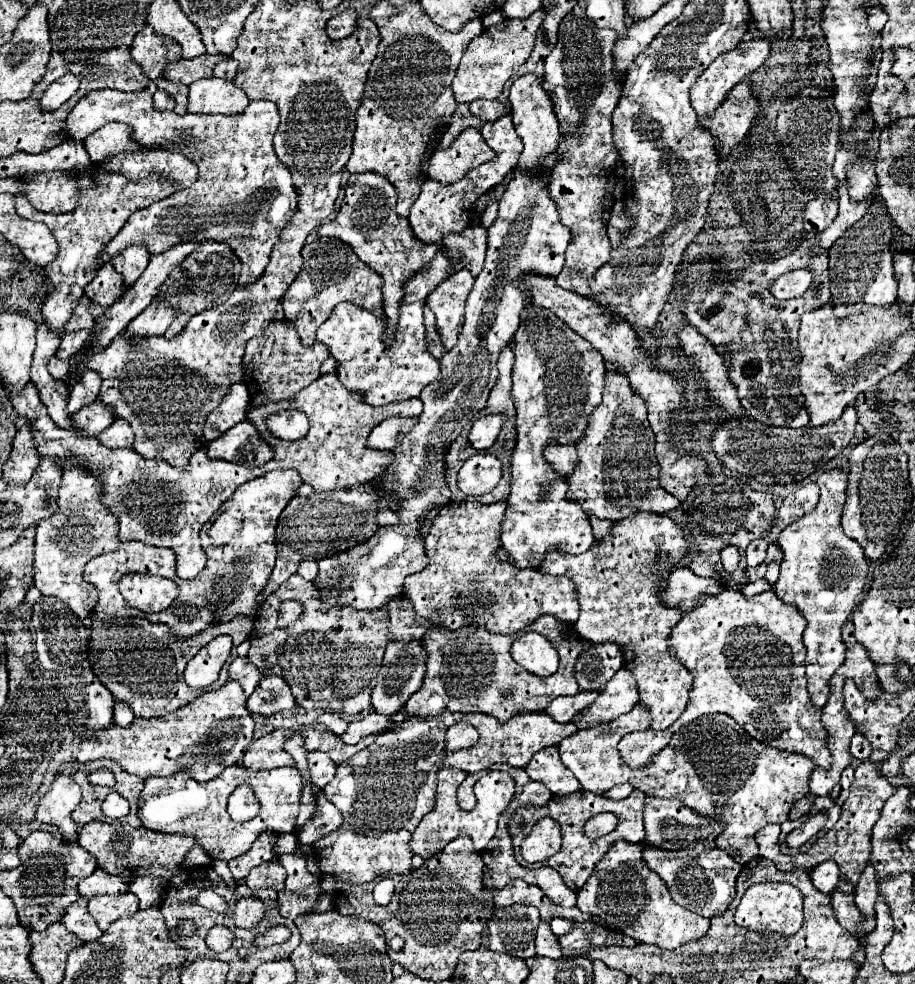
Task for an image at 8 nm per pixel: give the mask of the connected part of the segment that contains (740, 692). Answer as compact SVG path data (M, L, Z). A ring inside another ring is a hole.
M740 590L698 596L698 604L682 614L668 636L670 654L678 658L694 678L686 710L666 730L656 732L648 728L622 736L618 750L624 762L642 768L652 754L668 744L680 726L704 714L724 712L762 744L808 756L818 766L828 768L832 758L824 748L820 710L812 708L806 690L804 628L806 620L796 606L786 604L772 590L752 598L746 598Z

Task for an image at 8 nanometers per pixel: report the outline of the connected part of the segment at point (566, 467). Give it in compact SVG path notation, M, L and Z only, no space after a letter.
M560 446L560 448L546 448L544 450L546 460L556 468L556 472L560 472L562 476L570 476L578 454L576 454L576 446Z

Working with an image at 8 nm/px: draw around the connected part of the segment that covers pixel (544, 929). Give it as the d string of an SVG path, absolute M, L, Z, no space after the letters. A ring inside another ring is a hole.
M542 922L538 926L538 934L536 934L536 954L538 956L546 956L546 958L568 958L568 954L560 948L558 936L554 936L554 932L550 930L548 922Z

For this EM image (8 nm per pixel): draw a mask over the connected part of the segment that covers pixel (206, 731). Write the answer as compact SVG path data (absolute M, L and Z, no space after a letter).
M228 680L218 690L202 692L190 704L160 716L160 718L134 718L130 728L112 726L100 736L82 740L76 760L88 762L110 758L128 774L142 780L150 776L172 776L188 772L198 782L208 782L224 772L224 768L238 764L248 748L254 732L254 718L246 708L246 696L236 680Z

